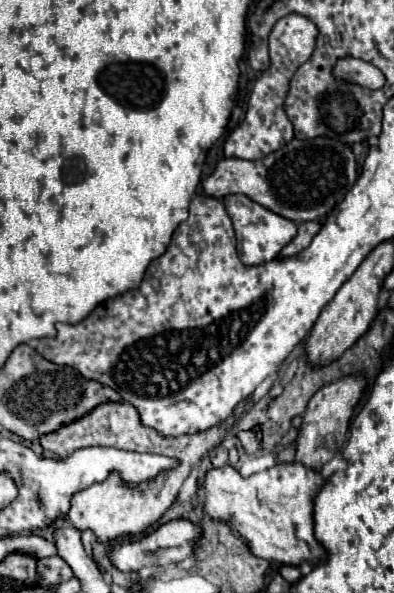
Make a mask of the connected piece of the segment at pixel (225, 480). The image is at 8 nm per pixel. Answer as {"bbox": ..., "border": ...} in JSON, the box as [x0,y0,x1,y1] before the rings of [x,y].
{"bbox":[204,464,326,566],"border":[[[278,464],[272,466],[264,472],[252,474],[250,478],[242,478],[232,466],[224,468],[214,468],[206,474],[204,478],[204,512],[210,518],[216,520],[226,520],[230,526],[240,532],[240,536],[248,542],[252,554],[264,560],[272,560],[278,564],[288,564],[288,566],[300,566],[302,562],[308,564],[318,564],[320,560],[326,560],[326,550],[324,546],[316,540],[314,536],[314,498],[324,486],[324,476],[312,468],[306,468],[304,464]]]}

